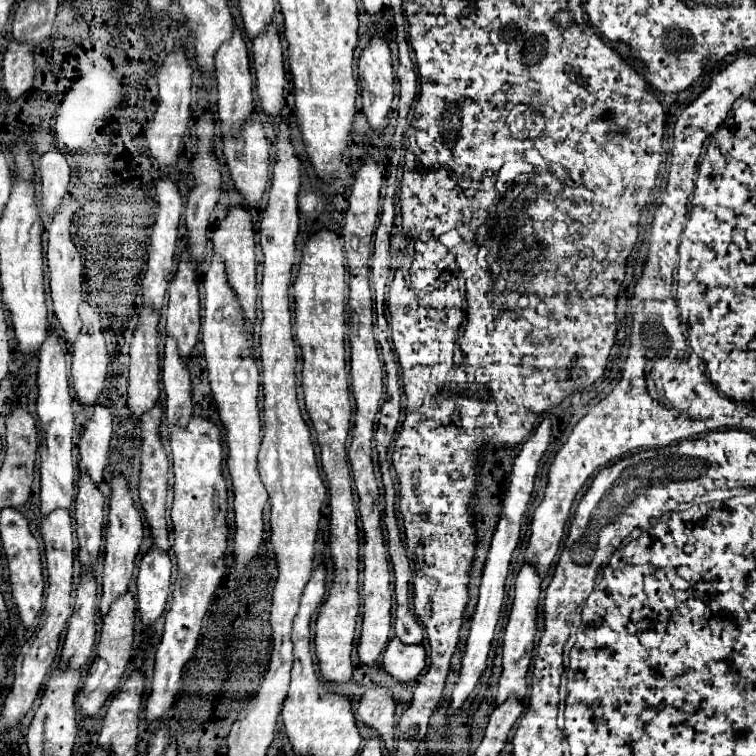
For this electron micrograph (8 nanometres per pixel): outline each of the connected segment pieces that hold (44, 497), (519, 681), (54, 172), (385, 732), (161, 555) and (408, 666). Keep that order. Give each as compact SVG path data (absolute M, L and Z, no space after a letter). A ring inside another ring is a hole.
M53 335L47 337L43 347L39 349L39 371L37 371L37 415L39 430L42 436L39 449L40 471L40 505L41 515L49 515L55 509L73 511L75 499L75 463L73 463L73 411L71 411L71 393L69 393L69 377L67 365L63 357L63 349L59 347Z
M523 563L517 585L515 585L515 599L511 607L511 615L505 627L503 637L503 673L499 679L499 693L497 703L503 703L509 695L517 695L523 699L527 695L527 671L531 665L531 653L535 647L535 633L537 633L537 605L539 605L539 593L541 593L541 577L537 573L537 567L531 563Z
M51 149L39 159L39 173L41 173L41 205L49 215L55 215L63 197L67 195L69 165L57 149Z
M371 689L361 695L357 705L359 719L373 727L379 737L385 741L385 747L393 749L393 715L395 715L395 701L389 689Z
M149 549L137 575L137 613L143 627L151 627L165 611L171 585L171 559L165 551Z
M393 637L383 653L383 667L397 681L413 681L425 667L425 649L423 645L403 645Z

